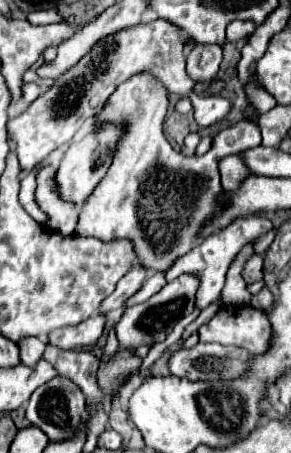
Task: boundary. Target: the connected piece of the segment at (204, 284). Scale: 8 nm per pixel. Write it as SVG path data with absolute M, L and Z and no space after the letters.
M248 218L242 222L234 222L234 226L228 226L226 230L220 230L218 234L212 234L210 238L206 238L206 242L200 242L198 246L194 246L186 256L178 258L166 272L166 280L174 280L178 278L182 272L192 272L200 276L200 288L196 294L196 306L198 308L206 308L210 302L214 302L222 288L224 288L224 278L226 272L230 268L230 262L234 262L234 258L240 254L240 250L244 246L254 246L258 242L260 236L268 234L272 230L272 222L268 218Z

